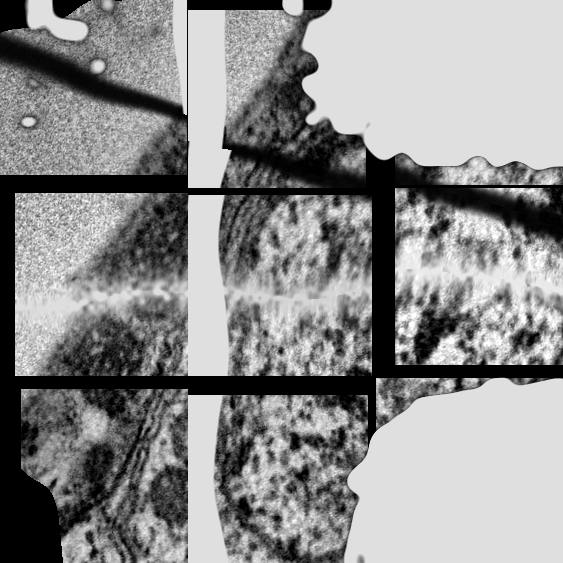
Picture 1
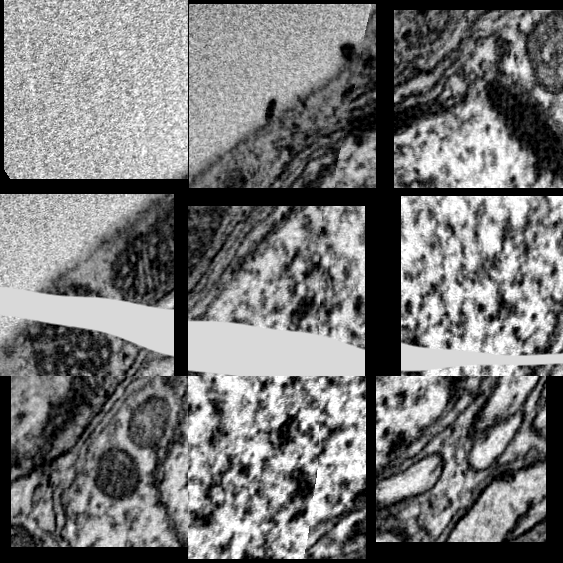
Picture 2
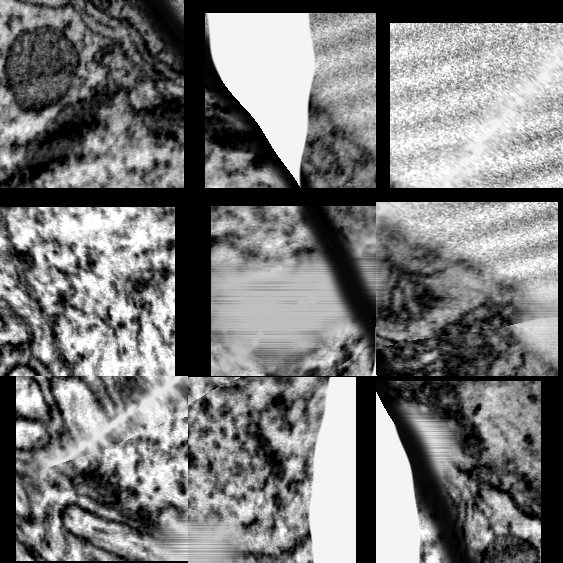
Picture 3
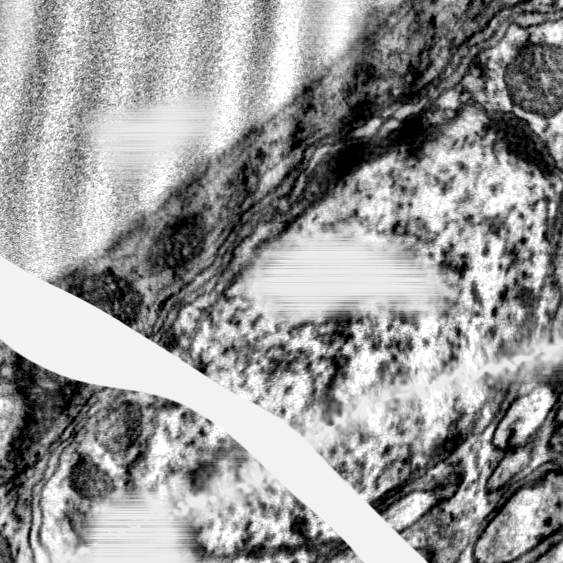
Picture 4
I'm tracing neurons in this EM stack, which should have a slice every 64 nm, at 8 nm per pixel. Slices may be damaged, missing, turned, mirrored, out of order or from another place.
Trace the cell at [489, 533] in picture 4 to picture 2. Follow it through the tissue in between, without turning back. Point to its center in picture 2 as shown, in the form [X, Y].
[509, 509]

